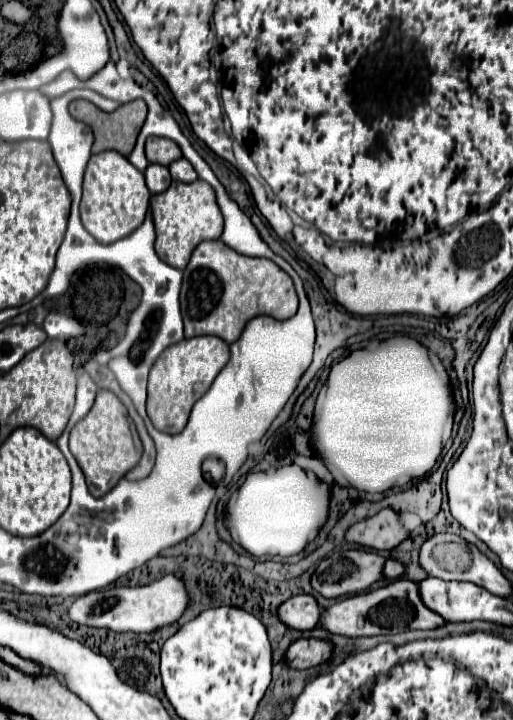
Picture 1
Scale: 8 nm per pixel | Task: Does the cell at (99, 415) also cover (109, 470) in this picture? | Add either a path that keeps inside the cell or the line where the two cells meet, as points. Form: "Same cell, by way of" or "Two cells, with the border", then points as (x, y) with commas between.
Same cell, by way of (104, 434)

